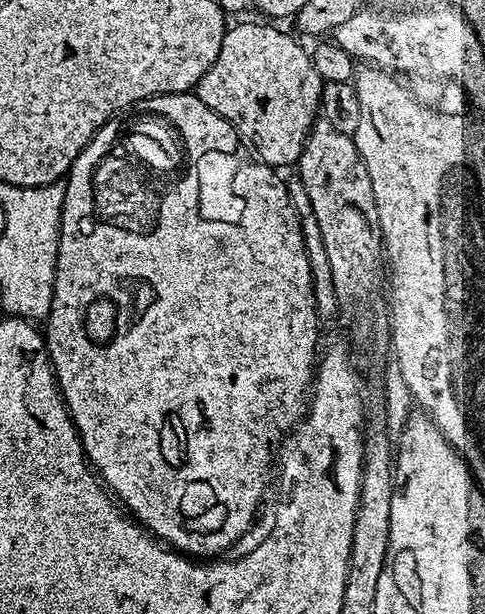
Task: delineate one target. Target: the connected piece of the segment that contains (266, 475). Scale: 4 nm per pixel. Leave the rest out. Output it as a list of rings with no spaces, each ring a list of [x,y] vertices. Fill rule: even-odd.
[[[193,92],[163,93],[160,97],[149,97],[142,102],[146,104],[146,109],[138,113],[138,130],[150,131],[150,137],[154,137],[153,130],[161,129],[158,138],[166,139],[166,145],[158,145],[158,153],[165,153],[162,156],[162,186],[160,189],[126,189],[126,197],[122,197],[122,189],[94,189],[94,185],[122,185],[122,173],[126,173],[130,165],[138,165],[138,161],[126,161],[126,165],[122,165],[122,161],[114,161],[118,169],[114,169],[110,161],[106,161],[106,165],[98,165],[98,161],[114,149],[114,141],[118,141],[118,136],[124,132],[114,116],[102,124],[84,151],[80,151],[64,178],[66,190],[58,236],[54,298],[50,315],[44,322],[46,350],[50,366],[54,368],[54,377],[58,380],[58,389],[66,401],[78,438],[82,440],[86,460],[103,486],[147,533],[169,548],[185,553],[191,559],[214,559],[225,554],[222,552],[233,541],[250,533],[248,523],[267,496],[272,481],[270,445],[277,446],[287,434],[297,430],[306,416],[308,394],[316,372],[316,354],[319,352],[320,318],[314,305],[312,275],[308,271],[302,232],[290,206],[286,181],[274,174],[277,173],[275,166],[263,165],[251,156],[239,141],[238,132]],[[154,113],[158,113],[158,125],[150,121]],[[169,125],[178,132],[178,137],[168,136],[166,128]],[[90,305],[98,305],[94,309],[94,325],[98,329],[94,330],[90,330]]]

